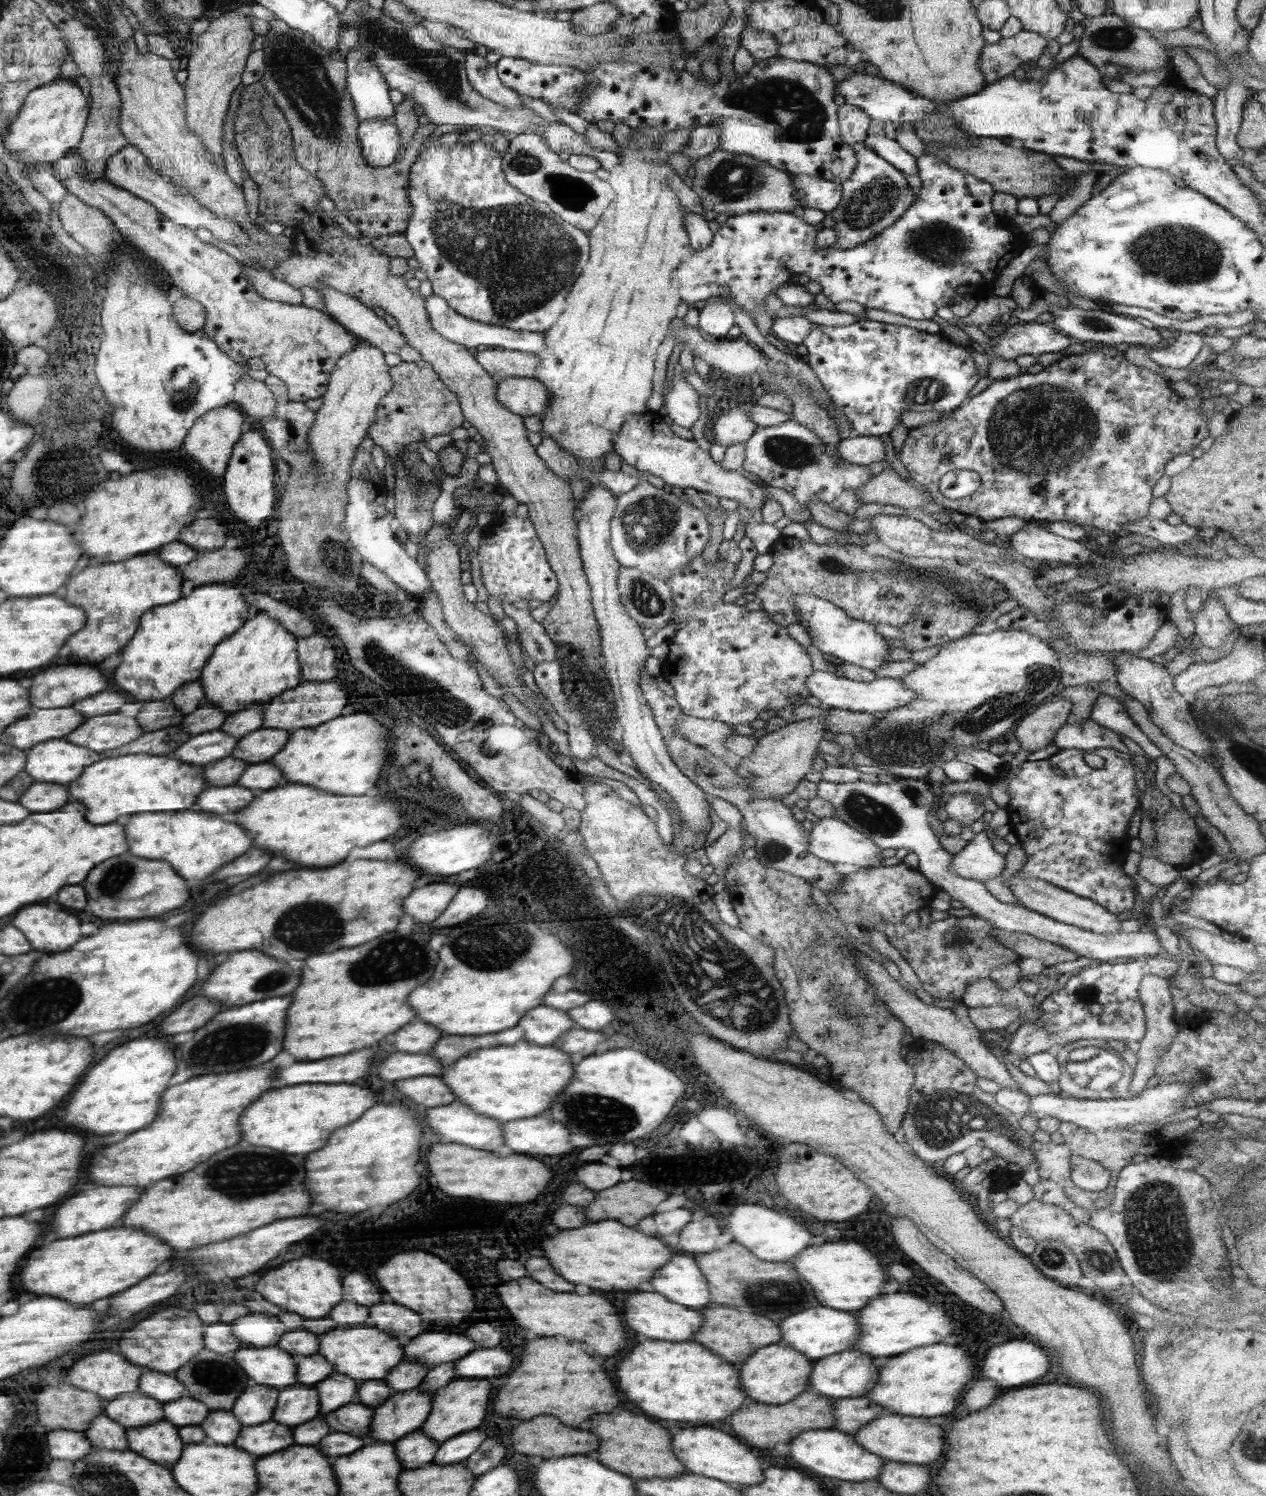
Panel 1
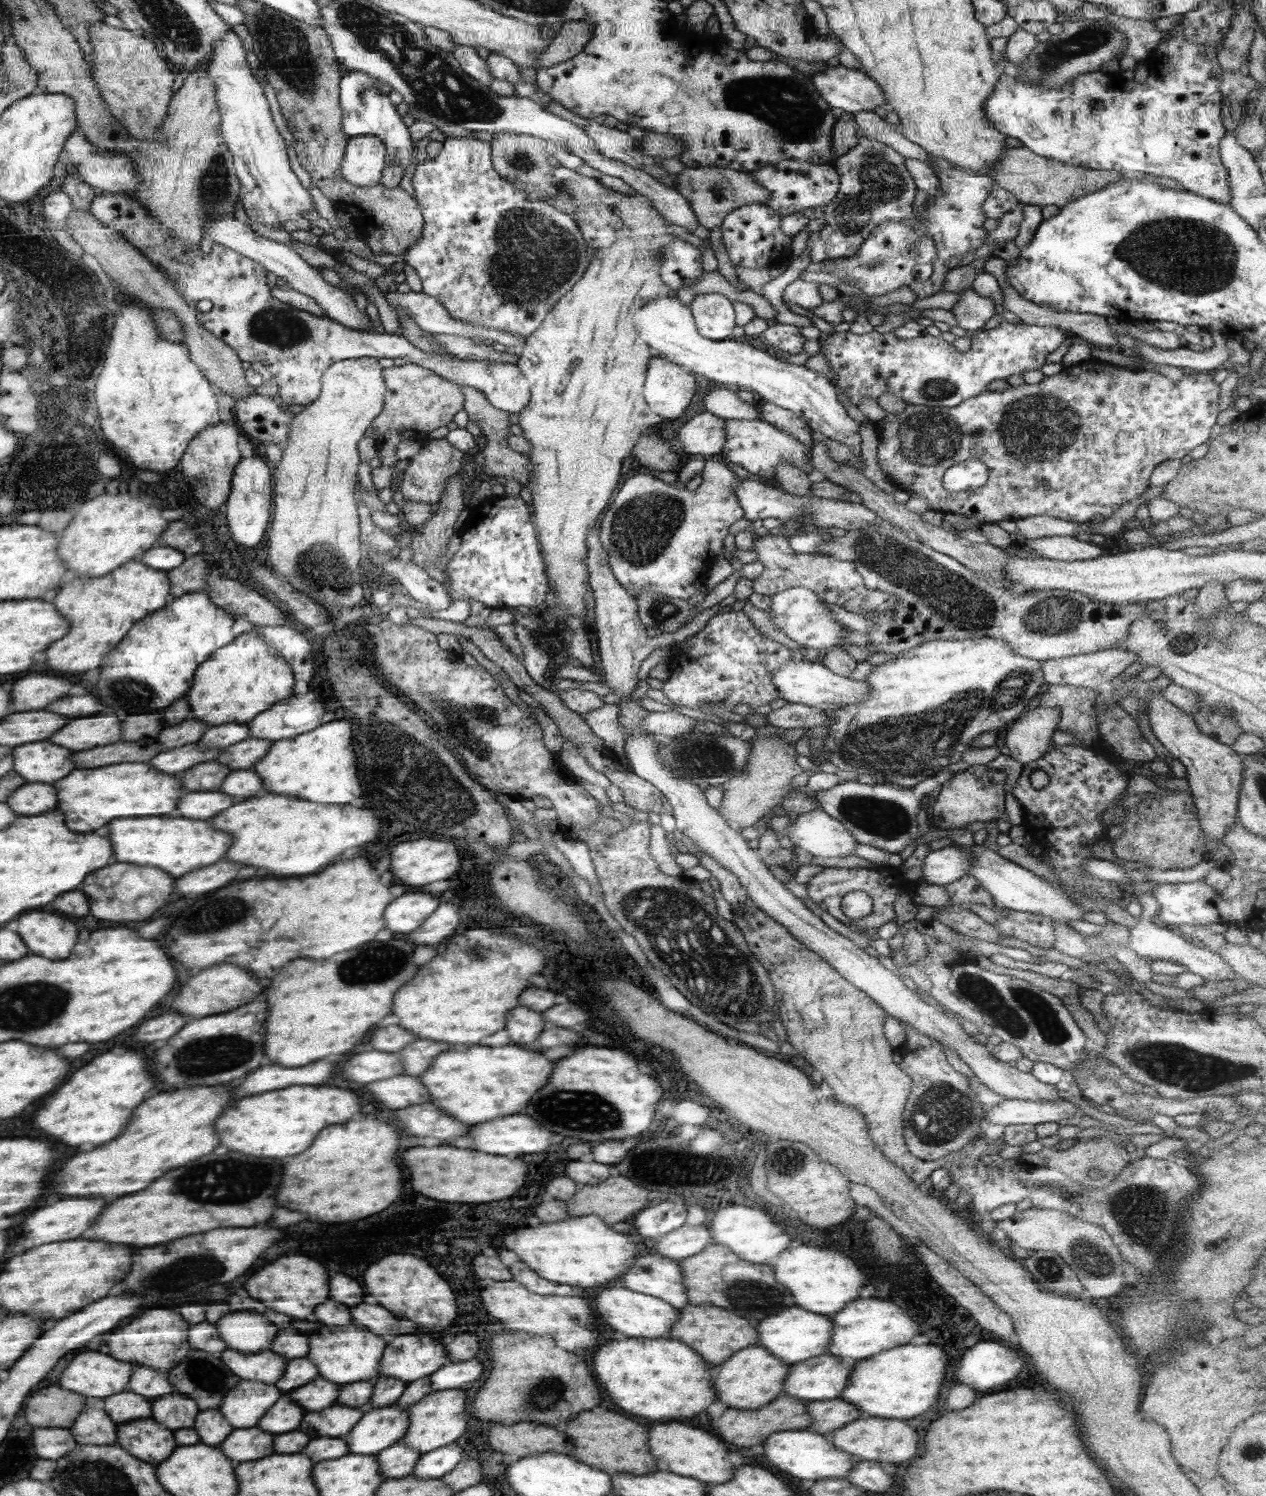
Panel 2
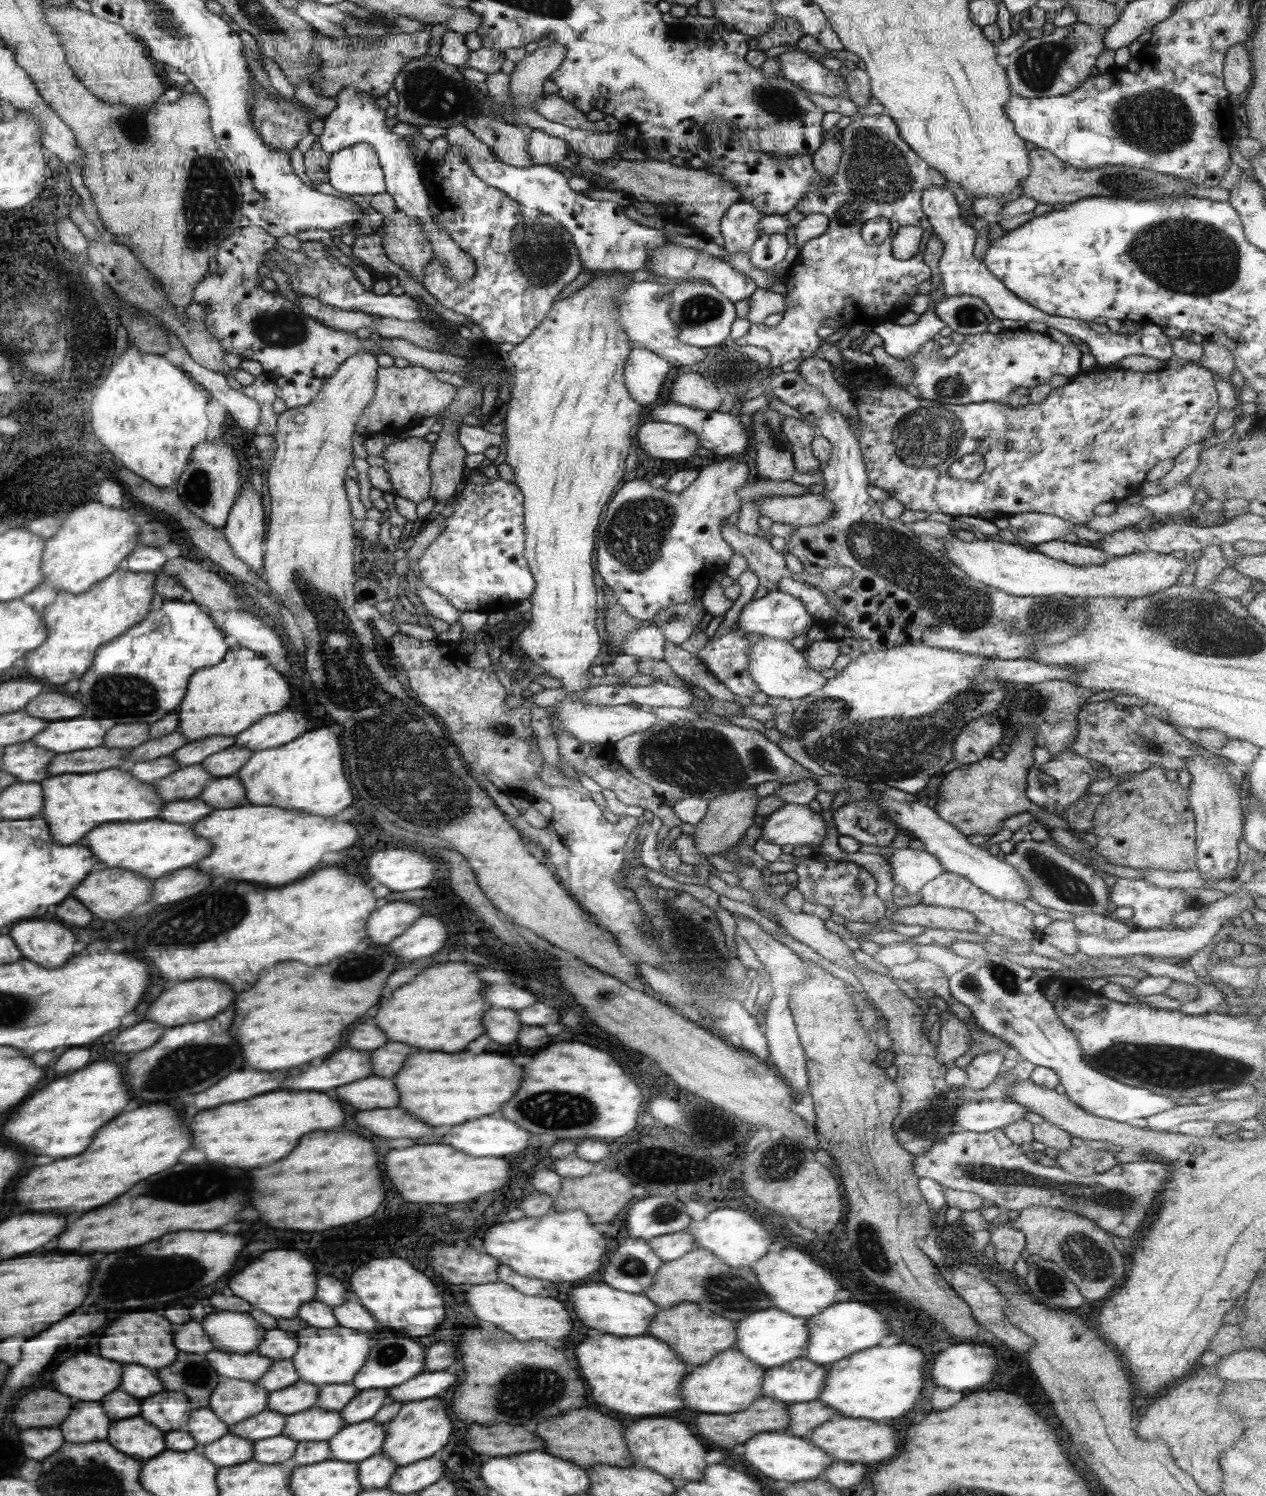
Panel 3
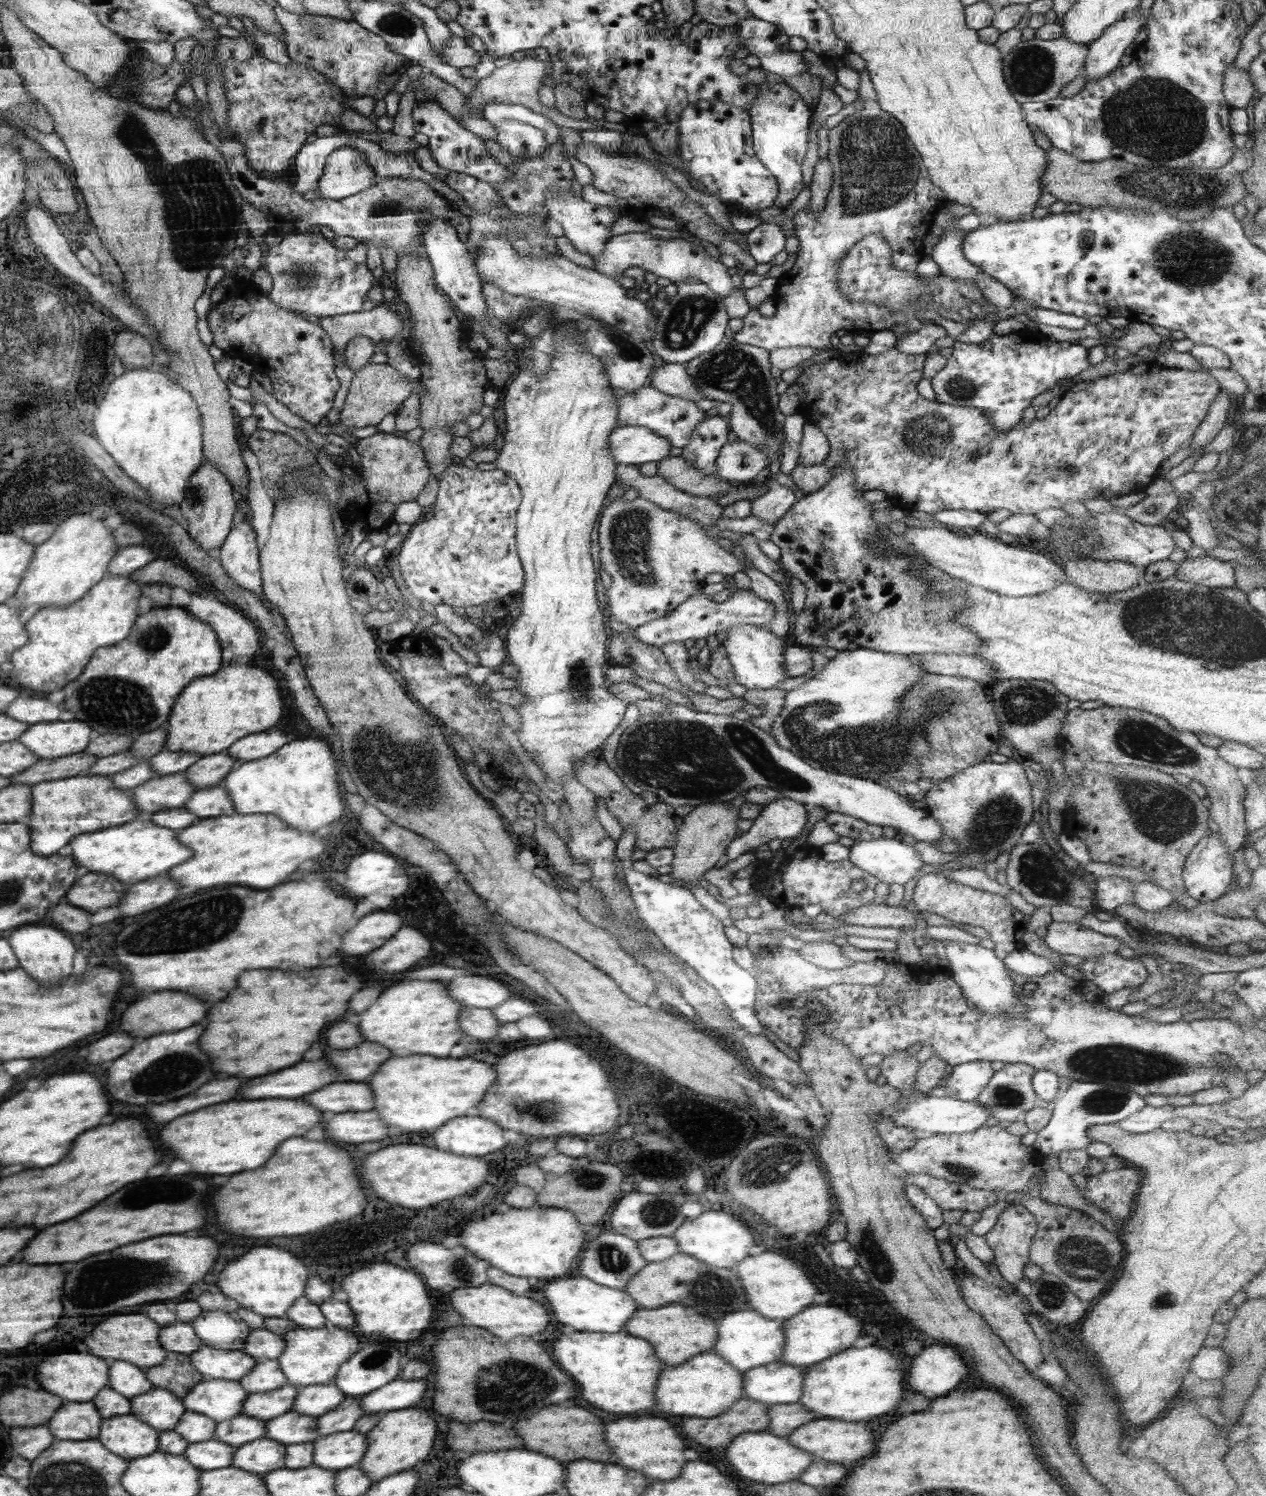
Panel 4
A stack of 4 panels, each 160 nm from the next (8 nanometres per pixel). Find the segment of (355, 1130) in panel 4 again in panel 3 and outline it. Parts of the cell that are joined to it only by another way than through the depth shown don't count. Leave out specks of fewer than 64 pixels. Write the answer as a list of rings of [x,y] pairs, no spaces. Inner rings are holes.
[[[402,1108],[372,1109],[370,1112],[358,1112],[354,1116],[362,1134],[368,1128],[368,1134],[384,1138],[424,1138],[434,1134],[434,1126],[416,1120],[412,1114],[402,1112]]]

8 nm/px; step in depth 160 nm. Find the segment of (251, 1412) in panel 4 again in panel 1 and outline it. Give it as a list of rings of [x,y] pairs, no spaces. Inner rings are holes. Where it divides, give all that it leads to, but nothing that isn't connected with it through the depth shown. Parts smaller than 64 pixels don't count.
[[[334,1372],[330,1378],[314,1385],[320,1396],[320,1410],[322,1414],[328,1414],[332,1410],[338,1410],[344,1404],[356,1402],[357,1390],[360,1381],[350,1375]]]

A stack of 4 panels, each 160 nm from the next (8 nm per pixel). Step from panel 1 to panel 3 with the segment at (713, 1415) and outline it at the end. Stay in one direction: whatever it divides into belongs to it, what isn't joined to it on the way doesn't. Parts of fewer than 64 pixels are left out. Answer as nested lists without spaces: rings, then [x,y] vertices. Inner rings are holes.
[[[600,1334],[596,1338],[588,1336],[582,1339],[574,1350],[574,1356],[582,1366],[582,1378],[598,1404],[630,1416],[662,1416],[684,1408],[678,1388],[691,1366],[678,1360],[678,1354],[670,1350],[666,1342],[652,1336],[628,1338]]]

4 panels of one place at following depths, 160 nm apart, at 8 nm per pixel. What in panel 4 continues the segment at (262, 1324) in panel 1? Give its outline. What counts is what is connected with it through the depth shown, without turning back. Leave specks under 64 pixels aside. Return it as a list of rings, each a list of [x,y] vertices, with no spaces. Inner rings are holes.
[[[222,1310],[204,1312],[198,1320],[192,1322],[194,1330],[204,1344],[218,1347],[220,1350],[243,1350],[251,1326],[238,1316]]]

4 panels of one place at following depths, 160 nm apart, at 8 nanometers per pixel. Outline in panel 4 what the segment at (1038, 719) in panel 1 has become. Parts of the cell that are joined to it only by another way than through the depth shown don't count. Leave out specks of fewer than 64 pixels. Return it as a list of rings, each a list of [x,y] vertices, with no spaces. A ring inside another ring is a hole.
[[[1020,756],[1010,758],[1009,761],[1002,764],[995,763],[994,761],[979,762],[974,766],[970,766],[970,768],[958,771],[955,775],[950,776],[950,778],[936,781],[934,782],[933,787],[927,791],[926,797],[924,797],[923,801],[927,804],[926,811],[932,816],[932,818],[936,819],[941,824],[943,833],[947,834],[952,840],[956,840],[961,847],[960,850],[965,852],[964,856],[966,857],[962,857],[962,859],[958,860],[962,863],[962,869],[984,868],[988,862],[996,860],[996,857],[1001,852],[1010,850],[1014,845],[1019,844],[1021,842],[1022,831],[1027,827],[1027,824],[1032,821],[1034,813],[1034,806],[1032,805],[1032,789],[1028,777],[1026,777],[1026,771],[1024,771],[1023,759]]]

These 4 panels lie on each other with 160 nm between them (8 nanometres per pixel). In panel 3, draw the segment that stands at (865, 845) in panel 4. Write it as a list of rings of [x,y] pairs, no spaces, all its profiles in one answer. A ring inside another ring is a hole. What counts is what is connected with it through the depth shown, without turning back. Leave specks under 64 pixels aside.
[[[911,847],[893,848],[892,857],[887,860],[891,866],[895,884],[904,886],[907,896],[920,892],[927,882],[934,880],[945,871],[945,866],[928,851]]]

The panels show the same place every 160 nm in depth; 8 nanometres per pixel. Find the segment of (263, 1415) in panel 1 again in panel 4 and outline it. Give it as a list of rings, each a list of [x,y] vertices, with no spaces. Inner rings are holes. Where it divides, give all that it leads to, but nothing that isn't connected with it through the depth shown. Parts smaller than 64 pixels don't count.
[[[204,1378],[182,1400],[188,1411],[205,1414],[219,1423],[242,1415],[248,1395],[238,1381]]]

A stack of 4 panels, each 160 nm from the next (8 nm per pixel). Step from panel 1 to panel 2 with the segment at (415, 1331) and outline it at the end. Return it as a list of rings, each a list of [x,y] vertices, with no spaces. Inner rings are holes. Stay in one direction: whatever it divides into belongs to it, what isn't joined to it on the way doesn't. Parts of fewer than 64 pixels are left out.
[[[358,1304],[352,1310],[352,1322],[356,1326],[366,1326],[366,1330],[374,1330],[374,1334],[392,1334],[398,1336],[398,1324],[400,1318],[394,1316],[384,1306],[372,1306],[372,1304]]]

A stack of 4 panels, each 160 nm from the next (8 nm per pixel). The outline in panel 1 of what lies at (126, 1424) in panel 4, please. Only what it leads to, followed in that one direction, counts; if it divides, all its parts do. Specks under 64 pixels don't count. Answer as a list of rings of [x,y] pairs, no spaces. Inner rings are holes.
[[[160,1421],[154,1426],[128,1428],[126,1434],[130,1434],[130,1450],[158,1462],[160,1466],[172,1468],[184,1450],[184,1441],[178,1430],[174,1424]]]

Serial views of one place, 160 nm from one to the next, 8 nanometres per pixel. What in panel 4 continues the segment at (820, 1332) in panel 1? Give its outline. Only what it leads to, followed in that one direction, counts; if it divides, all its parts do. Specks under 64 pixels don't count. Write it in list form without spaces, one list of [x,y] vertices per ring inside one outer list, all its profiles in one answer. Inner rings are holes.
[[[754,1309],[726,1314],[724,1318],[716,1320],[717,1341],[712,1352],[718,1353],[740,1372],[764,1366],[771,1362],[780,1361],[785,1351],[785,1334],[783,1320],[772,1320]]]

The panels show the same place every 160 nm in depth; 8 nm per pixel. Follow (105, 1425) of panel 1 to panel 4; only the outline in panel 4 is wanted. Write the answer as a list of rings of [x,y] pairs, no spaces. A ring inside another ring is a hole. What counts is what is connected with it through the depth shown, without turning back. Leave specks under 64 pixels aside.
[[[68,1402],[54,1414],[50,1430],[58,1434],[60,1440],[90,1440],[98,1438],[102,1416],[92,1402]]]

